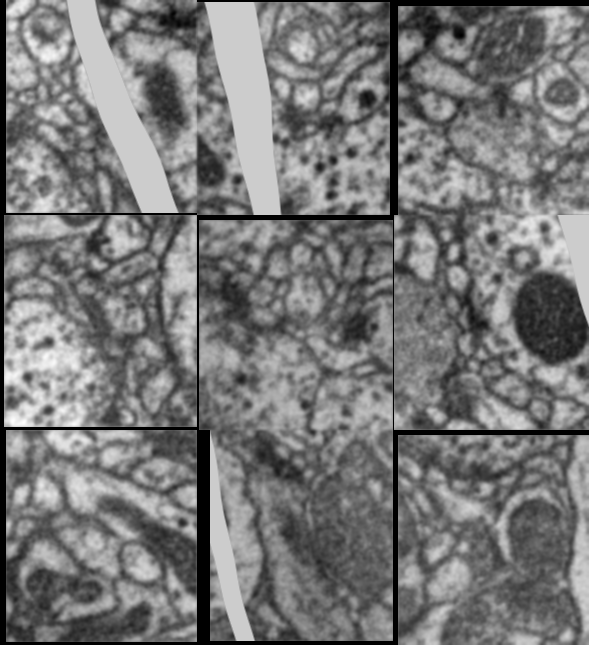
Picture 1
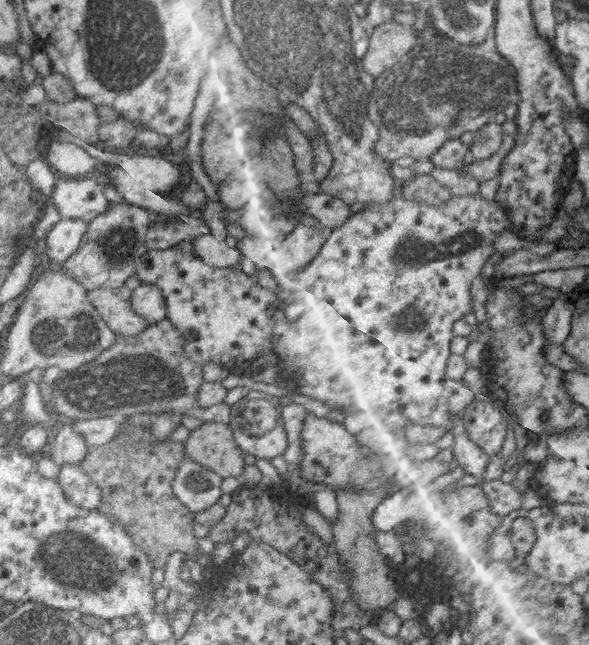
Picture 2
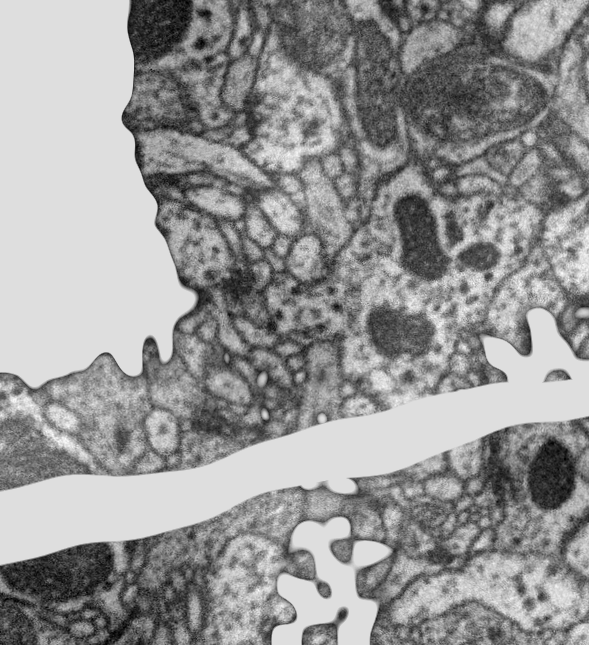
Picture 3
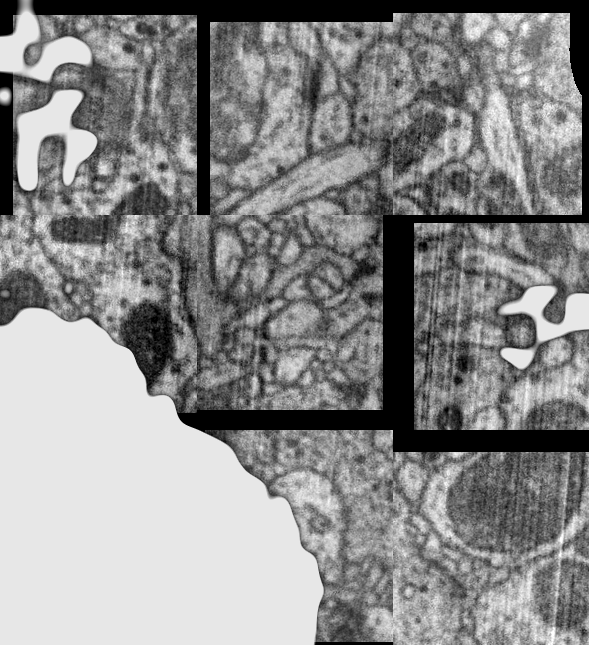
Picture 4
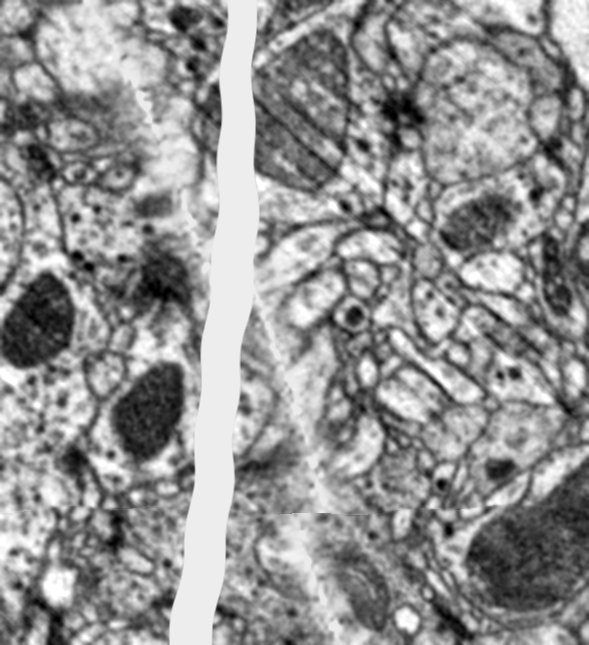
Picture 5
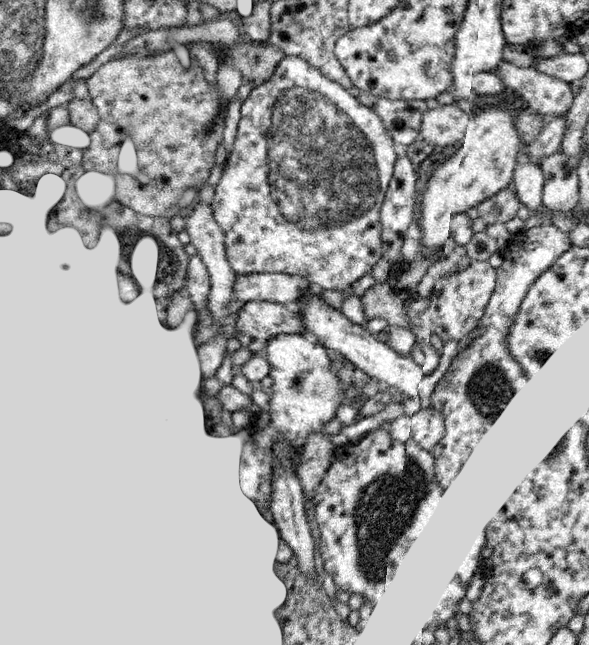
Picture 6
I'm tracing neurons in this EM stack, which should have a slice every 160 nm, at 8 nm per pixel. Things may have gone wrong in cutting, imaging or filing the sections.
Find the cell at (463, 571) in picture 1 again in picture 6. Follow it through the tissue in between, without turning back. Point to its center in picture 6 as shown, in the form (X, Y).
(445, 126)

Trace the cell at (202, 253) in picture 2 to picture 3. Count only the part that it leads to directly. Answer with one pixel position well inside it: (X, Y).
(215, 200)

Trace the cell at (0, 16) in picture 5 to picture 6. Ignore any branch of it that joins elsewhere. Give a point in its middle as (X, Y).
(546, 95)

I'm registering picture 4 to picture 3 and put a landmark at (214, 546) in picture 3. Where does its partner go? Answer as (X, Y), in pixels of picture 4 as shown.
(351, 480)

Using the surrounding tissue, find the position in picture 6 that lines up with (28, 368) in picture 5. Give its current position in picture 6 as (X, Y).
(542, 480)

